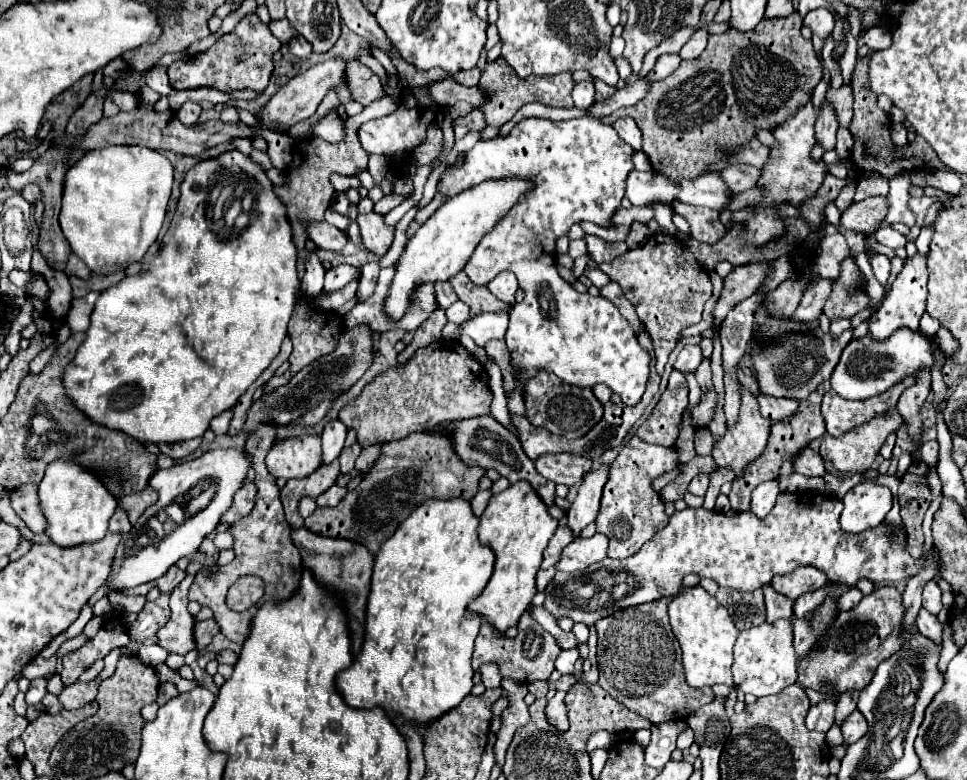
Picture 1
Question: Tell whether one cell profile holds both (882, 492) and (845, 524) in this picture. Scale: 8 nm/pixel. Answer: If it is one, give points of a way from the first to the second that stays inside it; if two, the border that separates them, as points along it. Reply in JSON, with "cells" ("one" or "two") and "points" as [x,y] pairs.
{"cells":"one","points":[[872,498]]}

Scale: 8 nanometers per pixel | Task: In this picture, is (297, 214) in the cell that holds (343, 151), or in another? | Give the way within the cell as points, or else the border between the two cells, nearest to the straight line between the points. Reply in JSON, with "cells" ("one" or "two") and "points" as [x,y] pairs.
{"cells":"one","points":[[300,195]]}

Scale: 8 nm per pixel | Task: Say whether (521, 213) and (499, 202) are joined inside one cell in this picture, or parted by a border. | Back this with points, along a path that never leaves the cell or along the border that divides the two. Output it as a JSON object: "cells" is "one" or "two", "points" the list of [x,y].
{"cells":"two","points":[[534,189],[521,202],[518,202],[509,211],[509,214],[502,218],[502,221],[498,222],[492,230]]}

